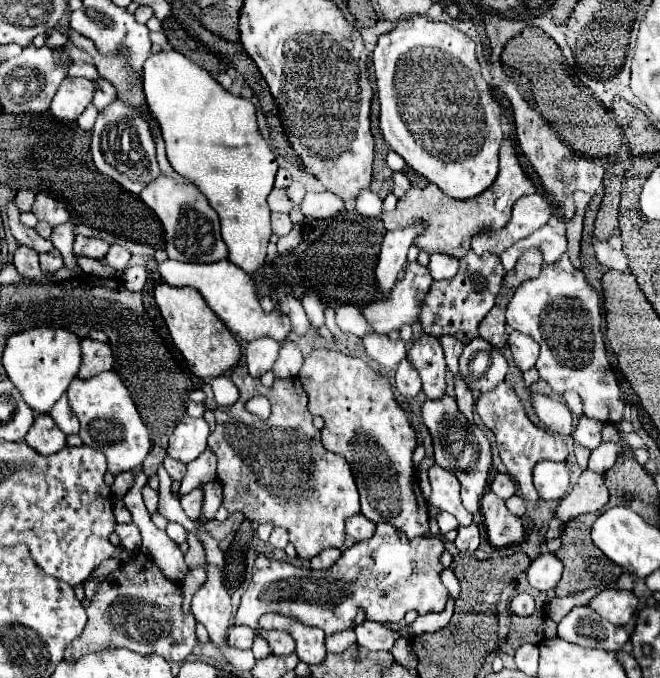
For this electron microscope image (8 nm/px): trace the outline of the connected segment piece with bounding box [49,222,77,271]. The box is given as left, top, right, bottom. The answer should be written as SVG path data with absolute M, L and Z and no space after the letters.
M67 222L67 224L63 224L63 226L55 226L49 240L51 240L53 246L61 252L63 262L65 262L65 268L71 271L77 268L77 260L75 260L75 254L73 254L73 240L75 240L73 224Z

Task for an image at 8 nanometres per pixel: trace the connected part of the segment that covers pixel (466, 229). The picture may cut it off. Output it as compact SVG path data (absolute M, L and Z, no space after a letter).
M503 144L499 150L499 176L493 182L487 192L479 194L471 200L455 200L445 196L435 184L427 184L425 188L411 188L401 196L397 202L397 208L393 212L383 212L383 224L387 230L395 228L407 228L415 220L421 220L427 224L425 232L415 238L415 246L429 252L429 254L449 254L453 258L463 258L469 252L469 240L479 234L481 230L497 230L499 226L505 226L511 218L511 206L527 194L533 194L535 186L525 178L515 152L509 144Z

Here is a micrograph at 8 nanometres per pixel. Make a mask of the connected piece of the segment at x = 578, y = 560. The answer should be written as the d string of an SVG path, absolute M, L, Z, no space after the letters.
M583 514L571 522L565 524L565 530L561 534L561 540L563 540L563 546L559 552L555 552L555 556L563 562L565 570L563 570L563 578L559 580L559 584L555 586L555 594L565 598L565 596L573 596L573 594L579 594L583 590L587 590L589 586L601 586L601 584L615 584L619 574L623 572L615 562L611 562L609 558L605 558L597 546L591 542L591 536L589 536L589 528L593 524L597 516L595 514Z

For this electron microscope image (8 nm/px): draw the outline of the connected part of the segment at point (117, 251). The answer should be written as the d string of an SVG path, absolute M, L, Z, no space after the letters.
M113 244L113 246L109 248L107 256L105 256L105 262L107 262L111 268L123 272L123 270L127 270L127 266L129 266L129 252L127 252L123 246Z

